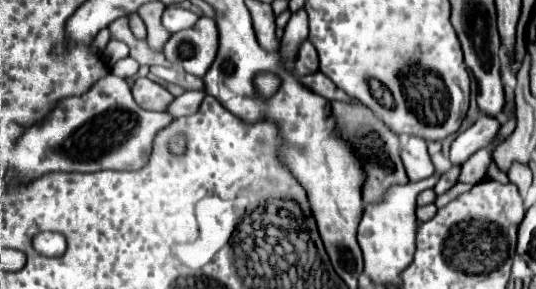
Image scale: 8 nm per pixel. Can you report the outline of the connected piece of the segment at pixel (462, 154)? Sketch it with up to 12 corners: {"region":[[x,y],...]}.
{"region":[[480,115],[450,147],[450,161],[462,165],[488,147],[498,119]]}

